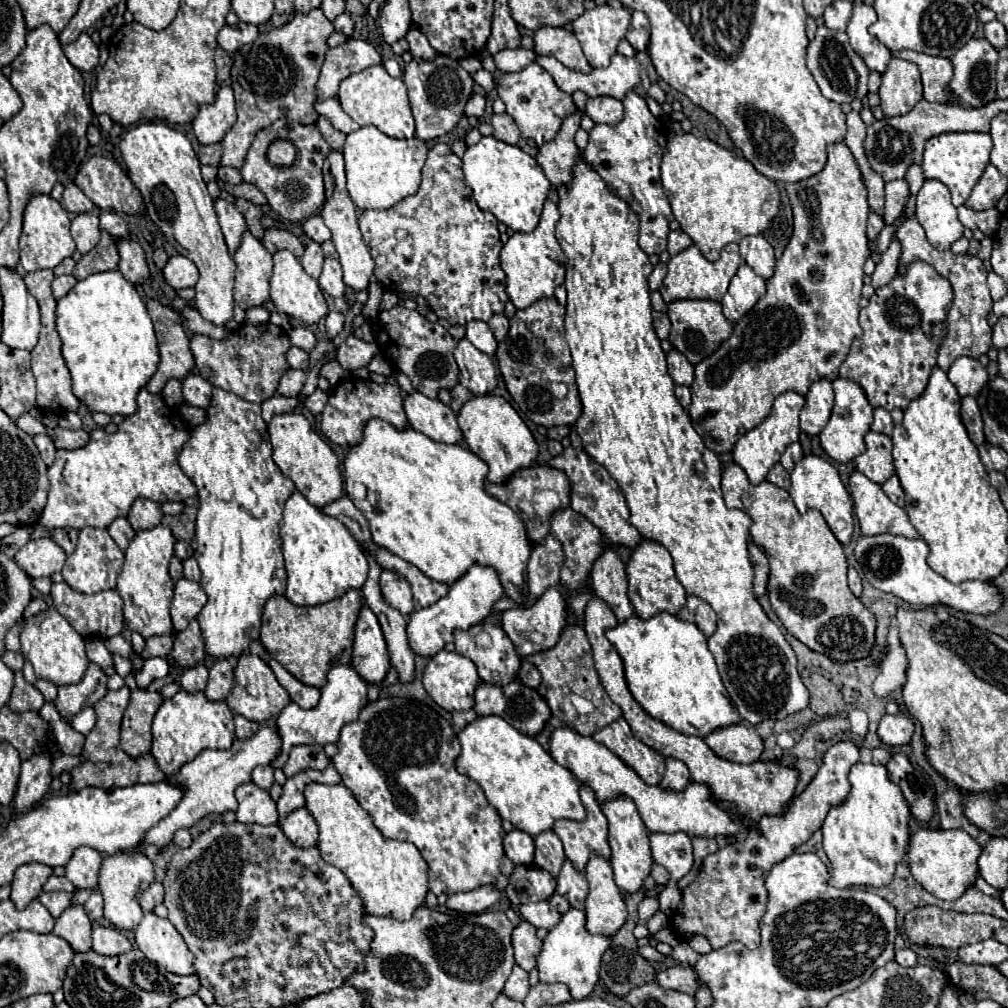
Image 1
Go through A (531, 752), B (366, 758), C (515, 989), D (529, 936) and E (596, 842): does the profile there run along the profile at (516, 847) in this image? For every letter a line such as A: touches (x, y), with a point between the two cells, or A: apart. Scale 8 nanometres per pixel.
A: touches (524, 831)
B: touches (503, 845)
C: apart
D: apart
E: apart

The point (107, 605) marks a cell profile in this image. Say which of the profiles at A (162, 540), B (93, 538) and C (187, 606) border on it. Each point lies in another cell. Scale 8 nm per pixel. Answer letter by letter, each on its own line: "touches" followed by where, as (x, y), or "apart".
A: touches (122, 606)
B: touches (86, 593)
C: apart

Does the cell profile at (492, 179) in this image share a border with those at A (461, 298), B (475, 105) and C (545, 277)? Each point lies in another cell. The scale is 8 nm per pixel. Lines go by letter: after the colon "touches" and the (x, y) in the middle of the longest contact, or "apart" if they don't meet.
A: touches (473, 195)
B: apart
C: touches (538, 220)

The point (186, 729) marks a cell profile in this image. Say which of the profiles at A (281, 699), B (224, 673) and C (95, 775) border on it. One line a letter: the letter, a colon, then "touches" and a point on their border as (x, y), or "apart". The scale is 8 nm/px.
A: touches (229, 707)
B: touches (210, 700)
C: touches (158, 764)

